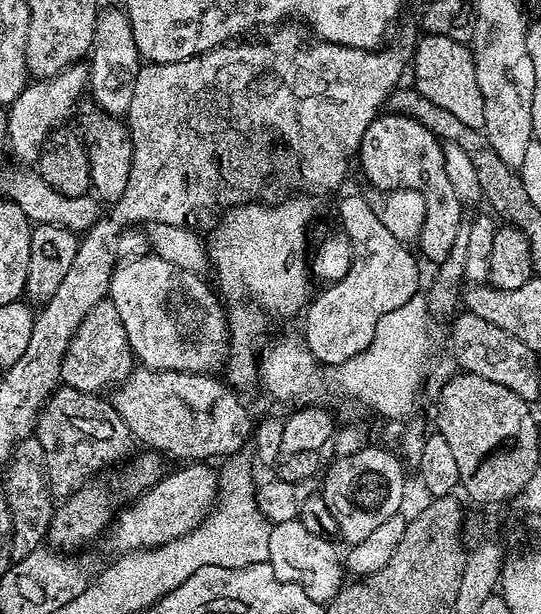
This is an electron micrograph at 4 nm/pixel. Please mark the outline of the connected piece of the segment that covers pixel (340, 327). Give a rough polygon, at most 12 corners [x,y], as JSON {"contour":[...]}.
{"contour":[[360,196],[340,200],[352,265],[303,313],[321,365],[372,344],[420,289],[418,256]]}

